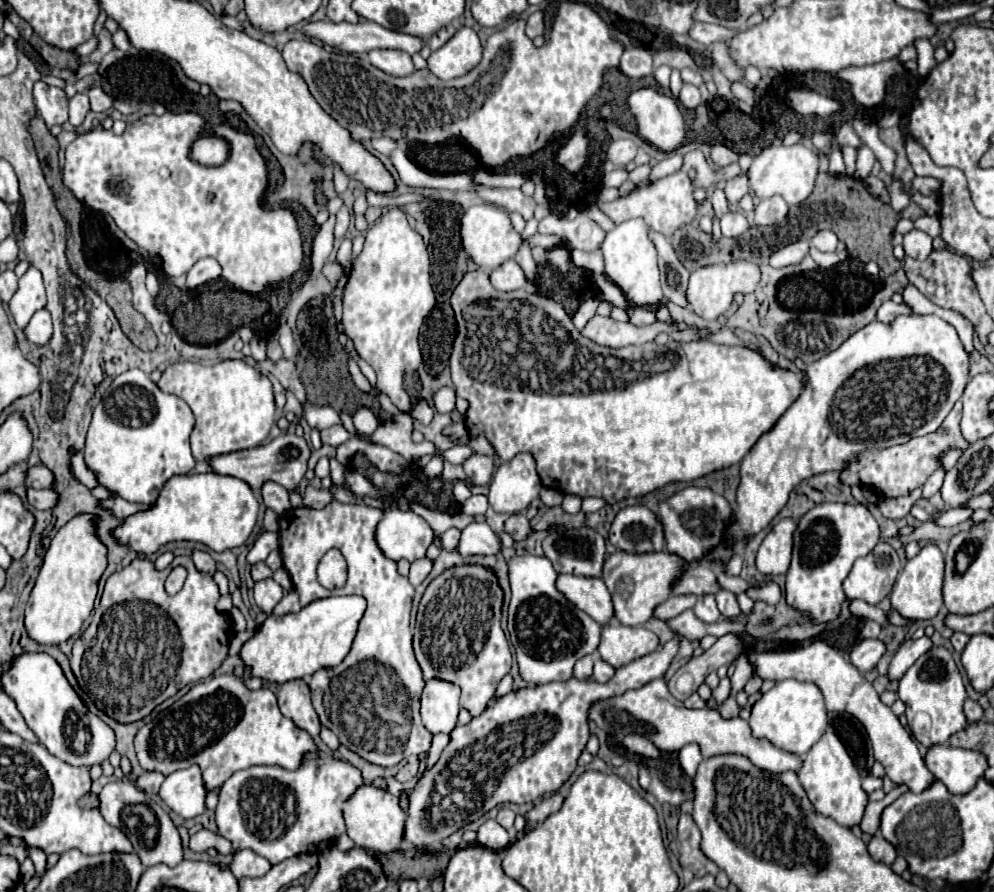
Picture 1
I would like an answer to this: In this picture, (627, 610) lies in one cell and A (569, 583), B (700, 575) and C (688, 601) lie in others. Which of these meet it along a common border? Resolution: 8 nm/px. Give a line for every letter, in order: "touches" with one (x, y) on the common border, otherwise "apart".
A: touches (610, 596)
B: touches (678, 579)
C: touches (661, 603)

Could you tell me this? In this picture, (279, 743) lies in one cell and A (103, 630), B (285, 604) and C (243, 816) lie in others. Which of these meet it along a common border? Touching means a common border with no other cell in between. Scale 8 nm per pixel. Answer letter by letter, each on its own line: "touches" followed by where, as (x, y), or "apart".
A: touches (202, 680)
B: apart
C: touches (269, 764)

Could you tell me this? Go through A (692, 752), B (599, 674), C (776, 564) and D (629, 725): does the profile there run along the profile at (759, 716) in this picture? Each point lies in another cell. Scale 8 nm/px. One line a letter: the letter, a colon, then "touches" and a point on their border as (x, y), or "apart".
A: apart
B: apart
C: apart
D: touches (771, 742)

